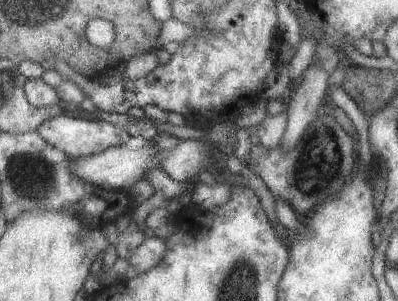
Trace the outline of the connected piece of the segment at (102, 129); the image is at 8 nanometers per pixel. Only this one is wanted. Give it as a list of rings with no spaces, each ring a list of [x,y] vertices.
[[[70,114],[50,117],[33,131],[47,146],[68,157],[90,155],[109,147],[121,146],[130,136],[120,126],[113,126],[102,120],[77,119]]]

